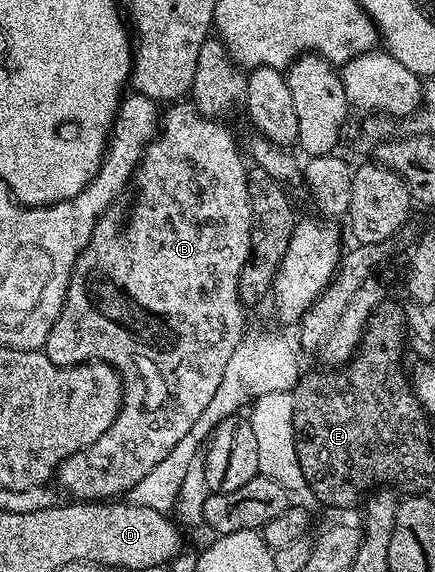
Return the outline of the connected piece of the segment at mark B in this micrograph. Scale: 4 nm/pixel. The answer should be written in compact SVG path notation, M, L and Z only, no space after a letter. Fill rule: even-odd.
M174 102L165 109L160 120L160 131L154 137L154 141L142 154L142 160L138 164L138 169L134 171L134 178L130 181L124 195L115 200L110 205L109 210L96 222L96 230L88 242L88 246L83 252L78 253L78 261L74 267L74 273L70 276L70 285L66 291L66 305L60 310L56 322L46 339L44 349L46 357L56 366L70 368L73 364L87 364L89 360L102 360L110 364L122 380L122 405L118 411L118 417L84 450L72 454L62 464L59 464L56 473L57 487L67 492L67 497L78 502L100 502L109 498L118 498L121 494L129 493L130 489L136 487L192 430L196 418L204 414L208 407L208 402L216 394L216 389L220 386L220 378L224 378L224 370L228 366L228 358L232 358L232 350L241 342L246 328L247 309L242 303L238 287L240 286L240 270L244 270L246 261L250 258L250 223L252 222L252 210L248 202L248 182L246 173L248 171L247 161L244 154L238 150L238 144L234 141L234 136L225 128L221 119L213 116L206 116L198 111L190 102Z

